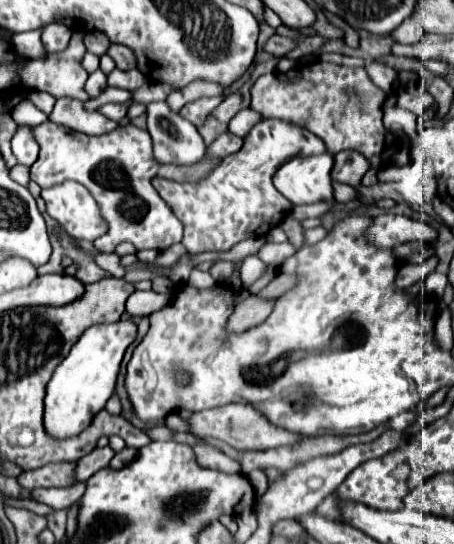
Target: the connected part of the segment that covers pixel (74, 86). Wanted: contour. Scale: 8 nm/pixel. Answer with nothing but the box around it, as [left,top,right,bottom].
[16,32,90,102]

